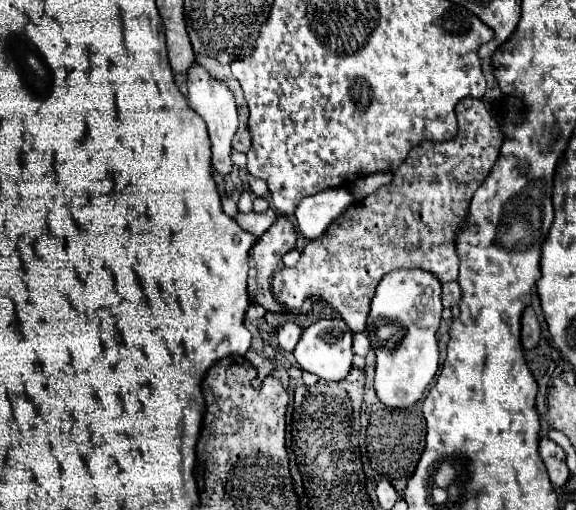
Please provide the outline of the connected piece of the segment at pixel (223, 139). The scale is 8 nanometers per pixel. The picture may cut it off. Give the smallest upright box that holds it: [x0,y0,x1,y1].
[187,65,237,175]

